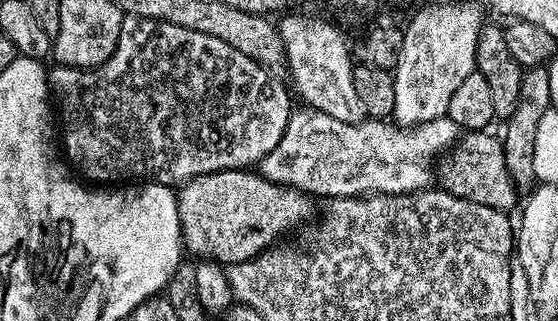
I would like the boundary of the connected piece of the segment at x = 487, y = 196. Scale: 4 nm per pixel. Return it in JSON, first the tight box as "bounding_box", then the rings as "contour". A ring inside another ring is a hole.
{"bounding_box":[437,131,517,211],"contour":[[[491,131],[464,132],[447,159],[437,169],[437,181],[443,192],[451,193],[457,199],[469,199],[469,203],[481,203],[481,207],[511,211],[517,190],[509,175],[509,167],[505,167],[503,142],[496,134],[494,137]]]}

